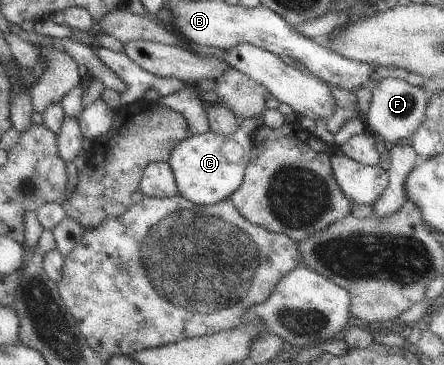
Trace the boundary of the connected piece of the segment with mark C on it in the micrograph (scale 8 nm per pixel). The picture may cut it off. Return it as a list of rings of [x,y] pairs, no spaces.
[[[256,116],[245,120],[237,134],[224,136],[212,131],[192,135],[174,148],[169,163],[176,180],[178,195],[191,203],[211,205],[227,199],[242,184],[252,152],[254,131],[263,125],[263,118]]]

